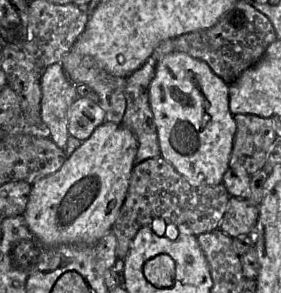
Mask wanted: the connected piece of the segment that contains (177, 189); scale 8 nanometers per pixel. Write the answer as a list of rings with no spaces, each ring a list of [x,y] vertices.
[[[162,157],[136,163],[125,201],[111,229],[117,240],[117,259],[124,259],[138,230],[154,219],[184,224],[195,236],[219,229],[229,198],[230,194],[222,183],[193,186]]]

